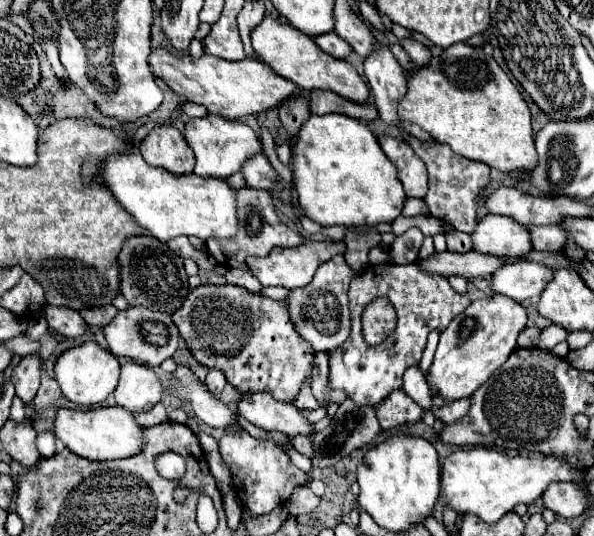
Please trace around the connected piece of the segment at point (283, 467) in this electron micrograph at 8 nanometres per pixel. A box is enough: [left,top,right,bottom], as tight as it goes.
[220,431,308,515]

